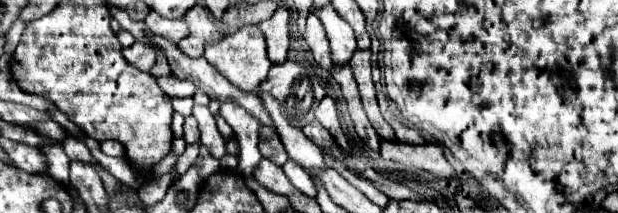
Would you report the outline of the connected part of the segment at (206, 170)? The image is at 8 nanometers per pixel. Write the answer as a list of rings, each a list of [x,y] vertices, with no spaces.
[[[211,155],[204,158],[198,157],[194,165],[199,167],[199,174],[202,180],[206,180],[213,173],[219,172],[221,168],[220,161]]]

